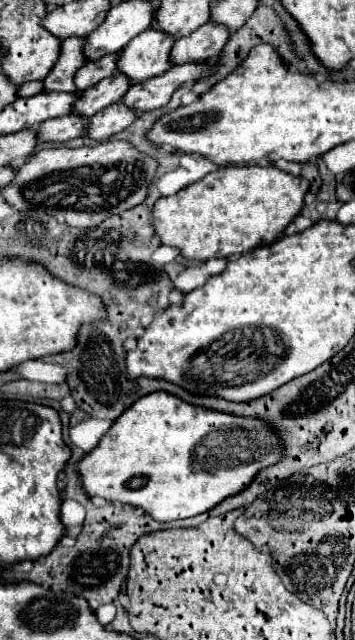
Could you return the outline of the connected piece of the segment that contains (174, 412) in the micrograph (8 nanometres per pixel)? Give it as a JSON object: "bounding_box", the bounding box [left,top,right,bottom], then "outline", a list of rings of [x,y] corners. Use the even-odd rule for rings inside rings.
{"bounding_box":[77,391,281,521],"outline":[[[155,391],[125,409],[97,447],[79,461],[77,469],[83,481],[83,491],[89,497],[103,497],[107,501],[139,507],[155,521],[175,521],[209,511],[225,497],[245,489],[263,467],[269,467],[279,459],[281,439],[275,437],[267,423],[201,409],[165,391]]]}

